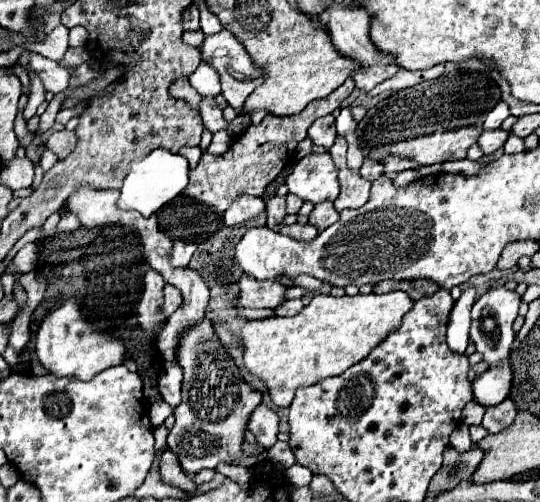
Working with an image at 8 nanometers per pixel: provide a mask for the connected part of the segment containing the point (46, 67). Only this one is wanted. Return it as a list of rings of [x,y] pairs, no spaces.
[[[24,51],[24,53],[20,55],[18,65],[24,67],[24,69],[32,67],[32,69],[40,75],[46,91],[50,91],[50,93],[54,93],[54,95],[66,91],[68,85],[70,85],[70,71],[64,69],[60,63],[50,61],[50,59],[46,59],[46,57],[38,55],[38,53],[28,53],[28,51]]]

